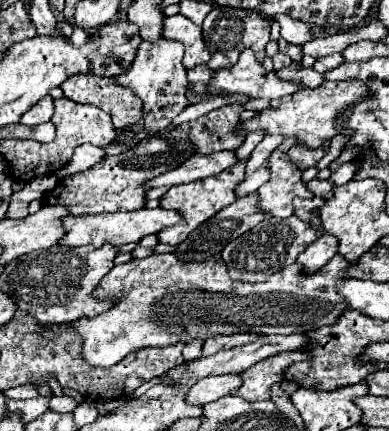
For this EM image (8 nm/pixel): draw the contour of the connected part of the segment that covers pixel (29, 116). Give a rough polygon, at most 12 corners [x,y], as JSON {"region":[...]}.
{"region":[[48,95],[22,115],[20,123],[50,121],[54,99]]}

